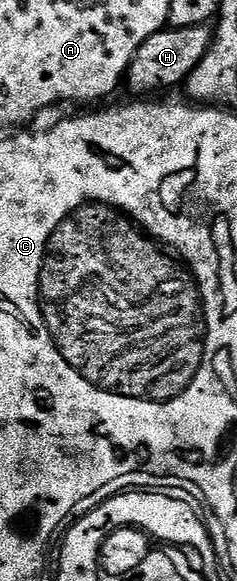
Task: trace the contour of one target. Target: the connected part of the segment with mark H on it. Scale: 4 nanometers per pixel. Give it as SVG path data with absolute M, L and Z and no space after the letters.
M200 24L199 26L187 26L186 28L164 27L160 32L151 34L139 46L135 58L129 63L127 73L127 84L134 92L134 97L149 98L154 94L161 94L164 88L173 88L184 85L189 79L189 75L203 62L207 50L213 41L213 28L209 24Z

